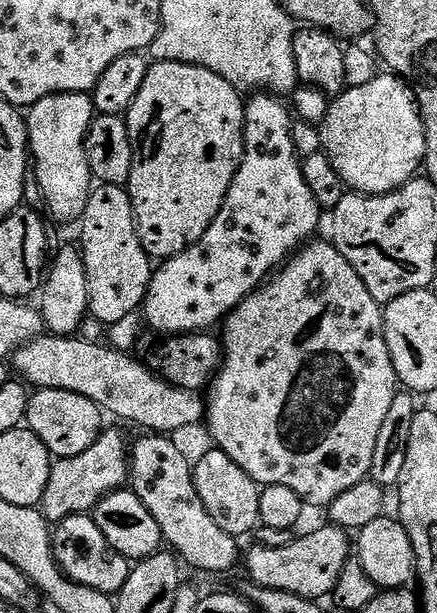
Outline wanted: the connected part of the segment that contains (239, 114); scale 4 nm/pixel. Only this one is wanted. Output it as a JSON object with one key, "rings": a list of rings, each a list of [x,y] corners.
{"rings":[[[175,61],[155,62],[148,67],[145,82],[141,82],[141,88],[137,90],[137,96],[133,98],[133,102],[127,107],[125,113],[127,129],[129,130],[129,142],[133,146],[133,168],[125,187],[131,199],[131,209],[135,212],[135,229],[139,235],[141,246],[147,251],[148,256],[156,261],[165,261],[171,256],[181,254],[189,246],[193,246],[201,238],[201,234],[205,234],[205,230],[209,230],[213,218],[217,218],[217,214],[225,202],[225,194],[237,174],[239,163],[243,157],[244,107],[245,100],[240,90],[227,82],[225,78],[221,78],[221,75],[213,73],[212,70]]]}

